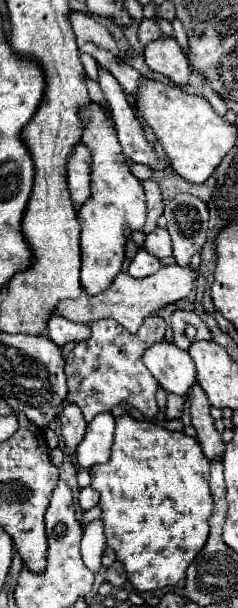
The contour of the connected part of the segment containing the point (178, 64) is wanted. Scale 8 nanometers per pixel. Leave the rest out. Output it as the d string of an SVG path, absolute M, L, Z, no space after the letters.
M161 37L145 47L145 61L151 71L157 71L165 75L171 83L179 87L189 85L191 77L191 67L187 57L183 55L179 43L173 37Z

